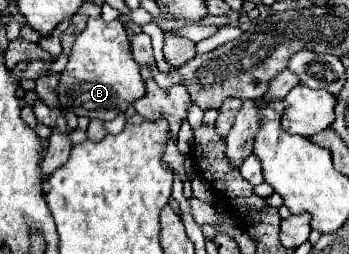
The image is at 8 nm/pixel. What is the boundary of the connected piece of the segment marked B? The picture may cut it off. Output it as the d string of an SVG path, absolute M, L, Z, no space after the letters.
M101 17L87 21L85 31L79 33L73 43L69 63L57 85L57 95L63 109L101 121L115 119L119 113L125 113L133 101L145 95L141 67L133 61L129 37L119 19L109 23Z

